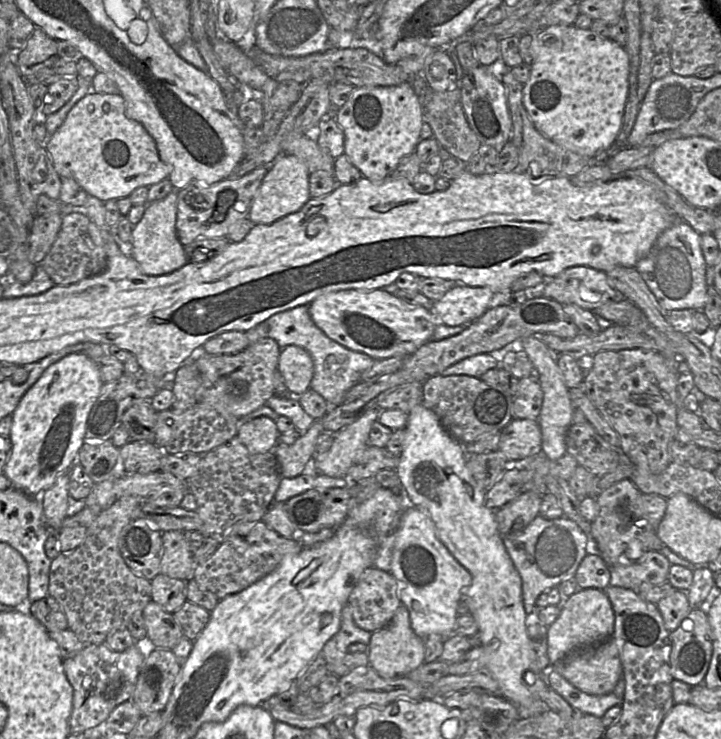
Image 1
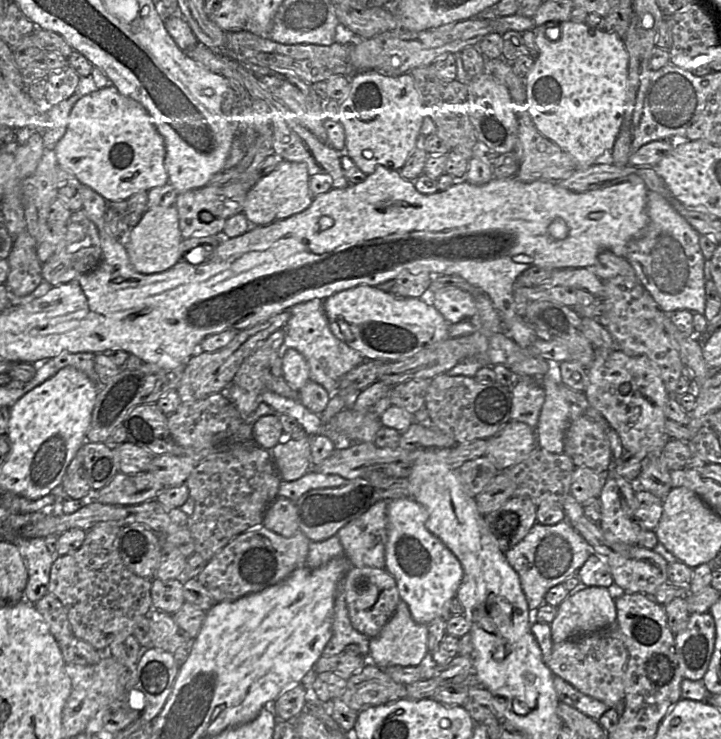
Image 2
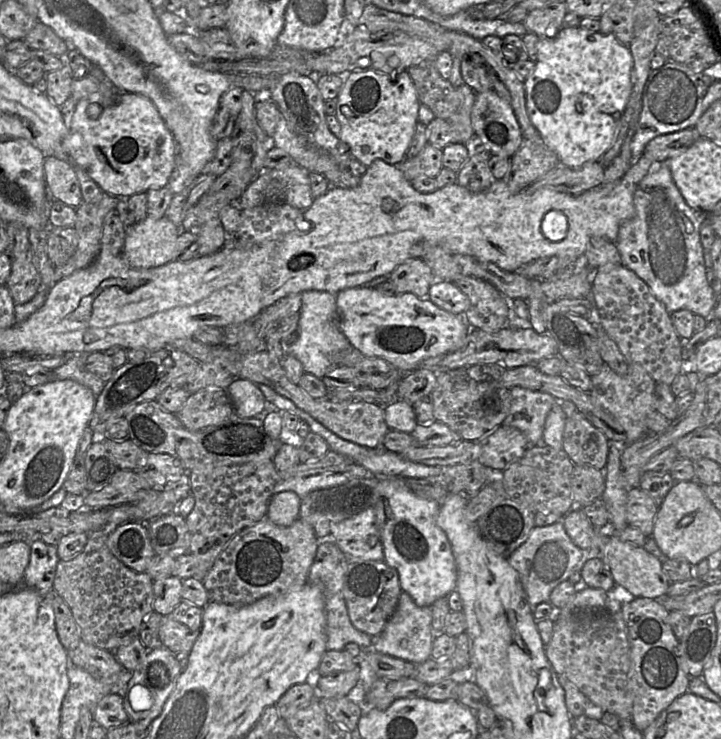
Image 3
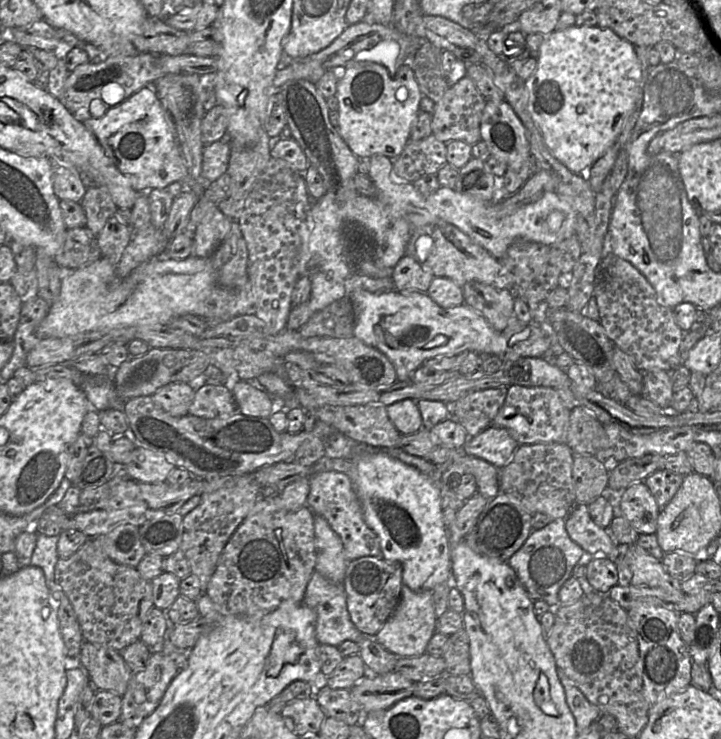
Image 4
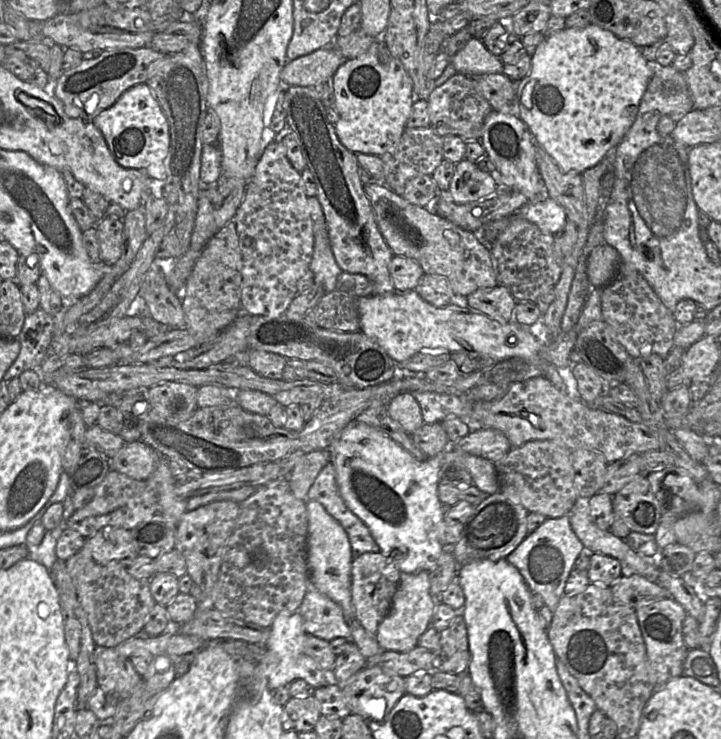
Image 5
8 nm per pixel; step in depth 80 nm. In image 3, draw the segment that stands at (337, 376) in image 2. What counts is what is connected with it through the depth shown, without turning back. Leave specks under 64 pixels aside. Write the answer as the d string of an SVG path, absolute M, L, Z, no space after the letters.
M308 290L301 293L302 304L299 311L297 339L284 345L284 358L291 355L303 365L304 371L318 378L335 368L334 355L352 347L339 328L339 313L336 306L336 293L319 290Z

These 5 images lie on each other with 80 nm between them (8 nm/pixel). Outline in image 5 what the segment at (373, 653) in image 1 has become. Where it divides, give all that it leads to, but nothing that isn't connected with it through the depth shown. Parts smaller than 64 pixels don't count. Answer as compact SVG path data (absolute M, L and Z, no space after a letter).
M428 571L401 573L389 612L375 633L375 639L381 650L408 652L417 647L419 637L430 627L436 604L430 594Z

